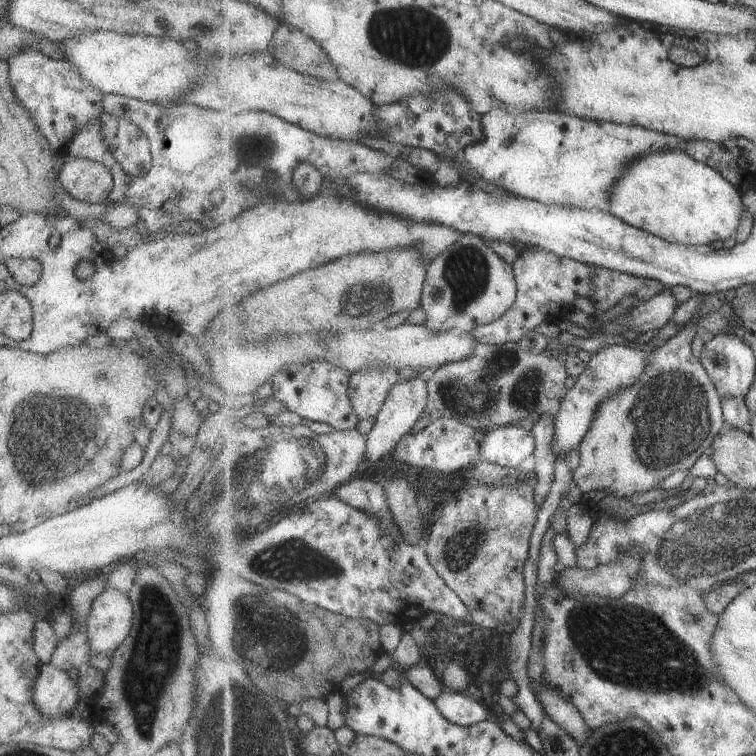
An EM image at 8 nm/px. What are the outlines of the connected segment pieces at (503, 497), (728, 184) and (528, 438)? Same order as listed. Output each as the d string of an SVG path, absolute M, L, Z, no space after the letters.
M523 481L518 486L470 483L459 491L448 493L448 502L440 505L438 519L431 527L431 538L427 540L427 554L444 580L452 590L459 592L472 612L484 609L502 618L492 634L506 638L522 618L522 606L526 602L528 588L524 580L524 562L530 550L528 541L532 540L536 518L540 513L536 490L532 484Z
M669 148L664 152L658 152L658 154L648 154L644 156L642 160L636 160L628 172L624 172L624 178L616 184L615 191L612 192L612 213L614 213L618 218L624 220L632 226L638 227L639 229L651 232L656 236L661 236L666 240L672 241L673 243L687 244L687 245L708 245L716 242L718 240L728 240L731 236L736 235L740 230L740 224L744 220L744 212L746 212L746 206L742 202L743 190L739 189L732 181L728 180L724 174L720 173L719 170L704 164L703 162L698 162L695 156L684 152L684 150L670 150Z
M520 425L496 427L488 432L488 438L482 444L482 460L504 468L516 468L535 454L537 447L533 430L526 430Z

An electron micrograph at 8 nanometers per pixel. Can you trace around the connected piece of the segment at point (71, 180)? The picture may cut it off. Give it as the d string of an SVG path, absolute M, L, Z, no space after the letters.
M70 157L58 177L61 187L80 202L98 204L110 200L113 178L110 170L99 162Z

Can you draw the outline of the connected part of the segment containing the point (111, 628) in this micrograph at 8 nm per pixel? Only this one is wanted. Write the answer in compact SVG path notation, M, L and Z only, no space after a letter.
M108 588L92 603L86 620L91 654L110 655L124 640L134 620L134 609L126 592Z

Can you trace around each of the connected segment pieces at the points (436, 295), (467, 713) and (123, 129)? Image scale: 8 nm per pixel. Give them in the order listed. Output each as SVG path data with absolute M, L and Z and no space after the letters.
M468 233L462 236L462 240L458 244L448 248L442 256L432 262L425 280L421 306L427 312L425 324L434 332L456 329L463 332L475 332L480 326L500 320L506 312L511 310L518 299L519 281L517 280L515 265L506 262L482 236Z
M445 691L436 700L436 704L439 704L444 716L457 725L471 727L490 719L491 711L482 702L478 702L472 696L466 696L466 693Z
M102 112L102 136L114 158L130 176L144 176L152 168L150 142L130 120Z

